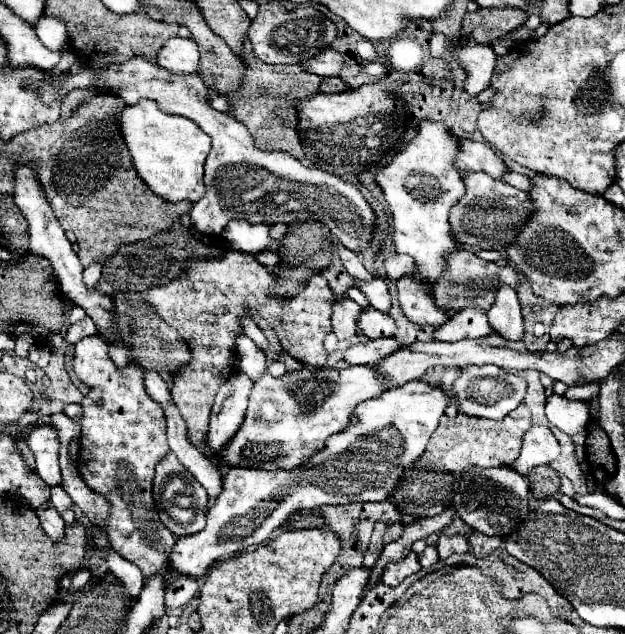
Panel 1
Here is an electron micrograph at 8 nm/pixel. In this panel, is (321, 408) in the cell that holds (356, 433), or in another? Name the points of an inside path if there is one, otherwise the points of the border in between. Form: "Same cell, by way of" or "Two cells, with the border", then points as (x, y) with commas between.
Two cells, with the border (317, 454), (325, 449), (327, 440), (333, 434), (342, 432), (348, 425), (354, 422), (355, 410), (361, 402), (375, 398)

